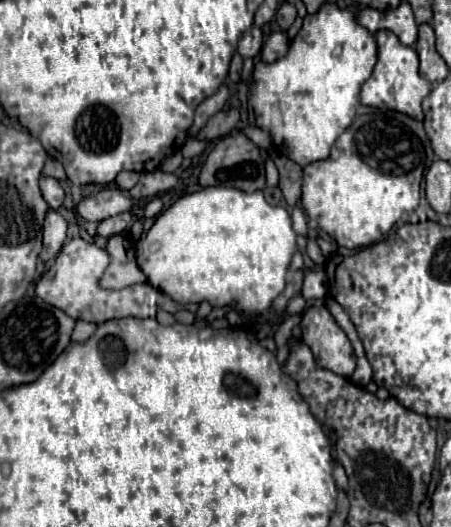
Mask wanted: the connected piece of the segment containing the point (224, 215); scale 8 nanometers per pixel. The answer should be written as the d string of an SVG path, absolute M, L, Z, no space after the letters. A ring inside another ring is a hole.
M207 187L181 197L157 217L145 239L137 243L137 263L147 275L147 283L177 303L207 301L211 307L231 307L243 315L261 315L283 291L295 247L297 233L285 207L269 205L261 191L243 193L233 187Z

